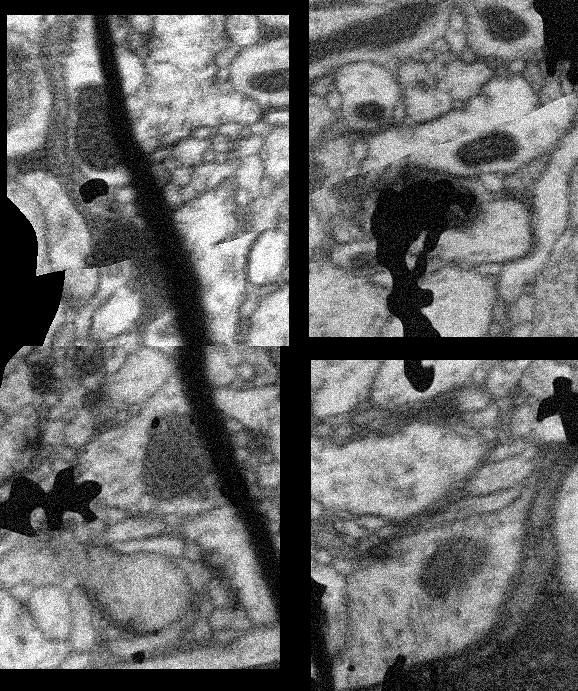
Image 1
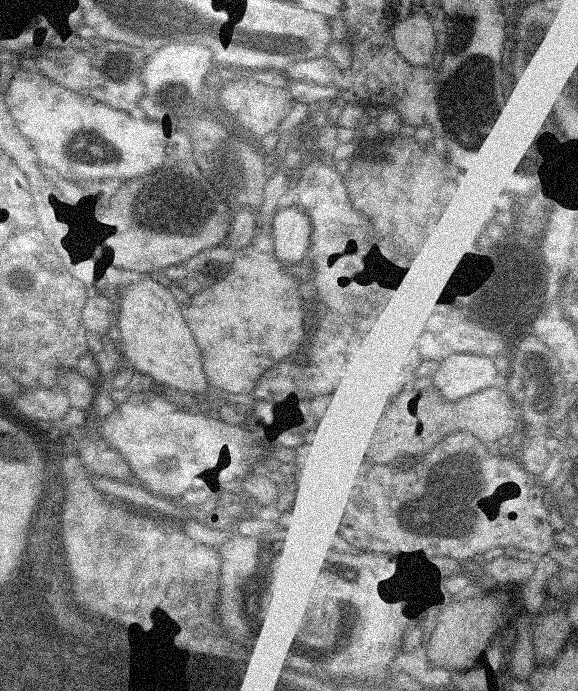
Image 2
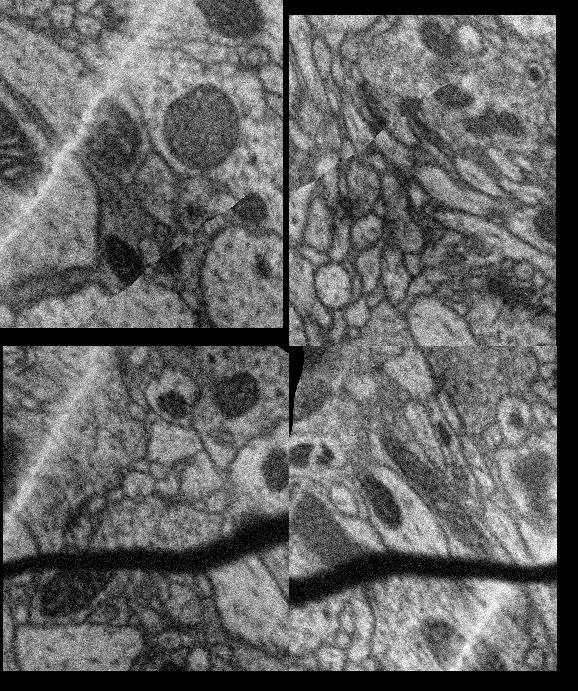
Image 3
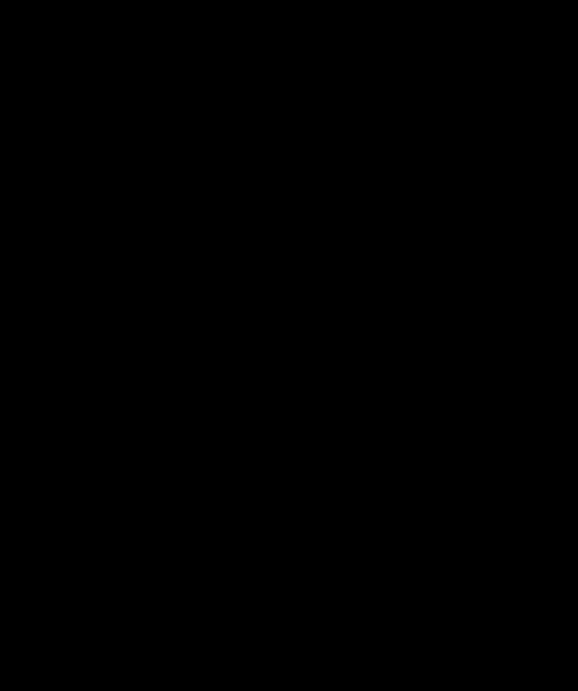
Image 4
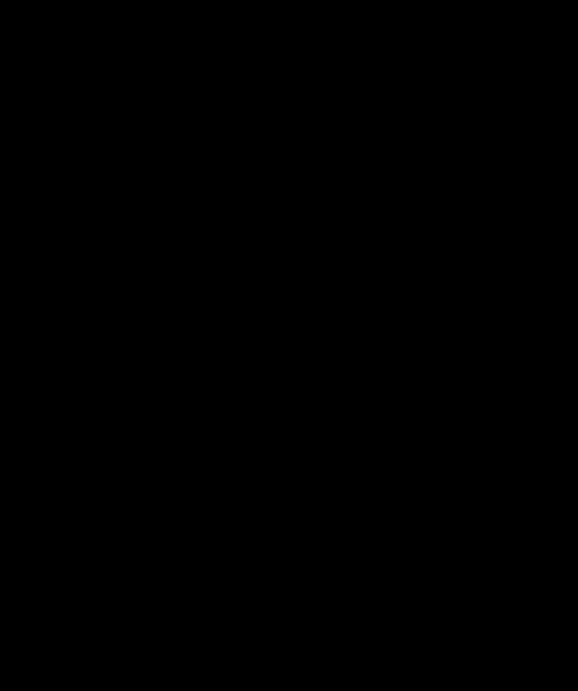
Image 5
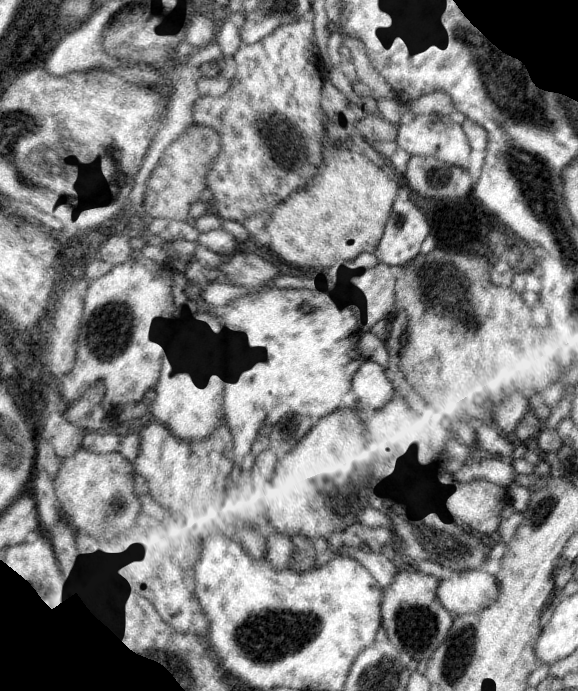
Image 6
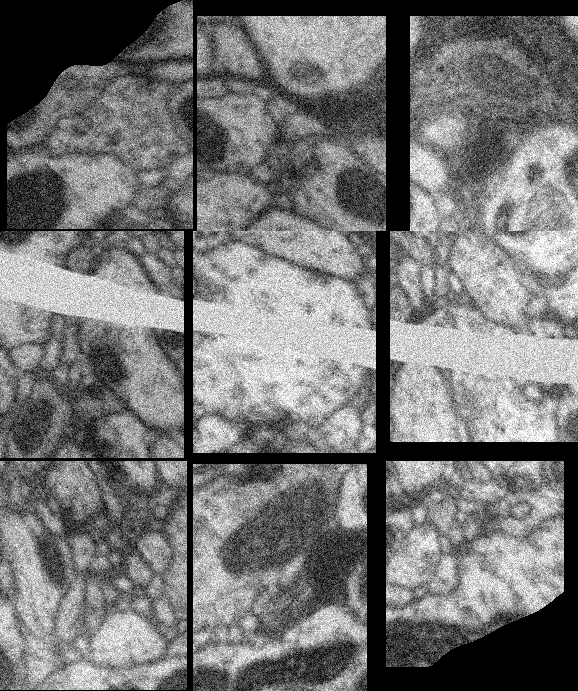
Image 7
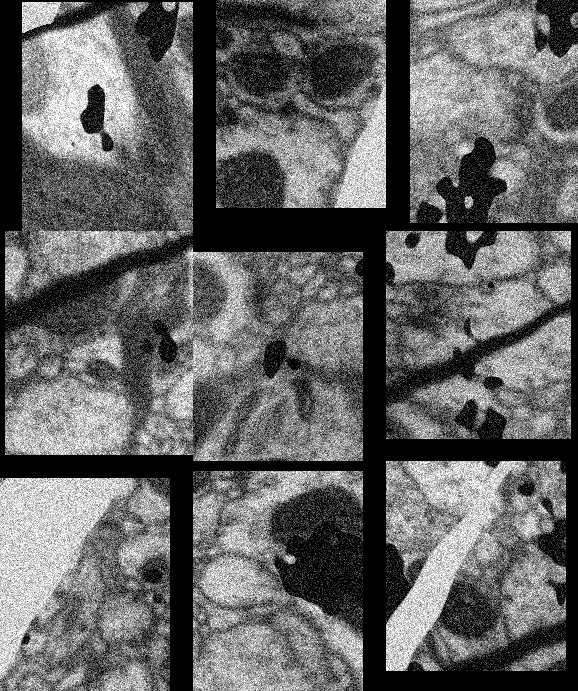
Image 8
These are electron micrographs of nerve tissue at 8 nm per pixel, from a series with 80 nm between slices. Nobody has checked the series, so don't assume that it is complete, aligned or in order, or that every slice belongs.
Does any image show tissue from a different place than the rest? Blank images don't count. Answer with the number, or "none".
3

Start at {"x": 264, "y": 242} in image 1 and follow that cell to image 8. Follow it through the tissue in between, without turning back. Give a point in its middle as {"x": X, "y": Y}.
{"x": 556, "y": 278}

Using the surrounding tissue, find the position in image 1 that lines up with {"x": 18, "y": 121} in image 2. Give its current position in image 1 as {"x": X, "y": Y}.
{"x": 568, "y": 120}

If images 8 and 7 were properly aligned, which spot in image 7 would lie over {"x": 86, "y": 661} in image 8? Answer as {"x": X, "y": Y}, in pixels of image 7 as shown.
{"x": 77, "y": 420}

